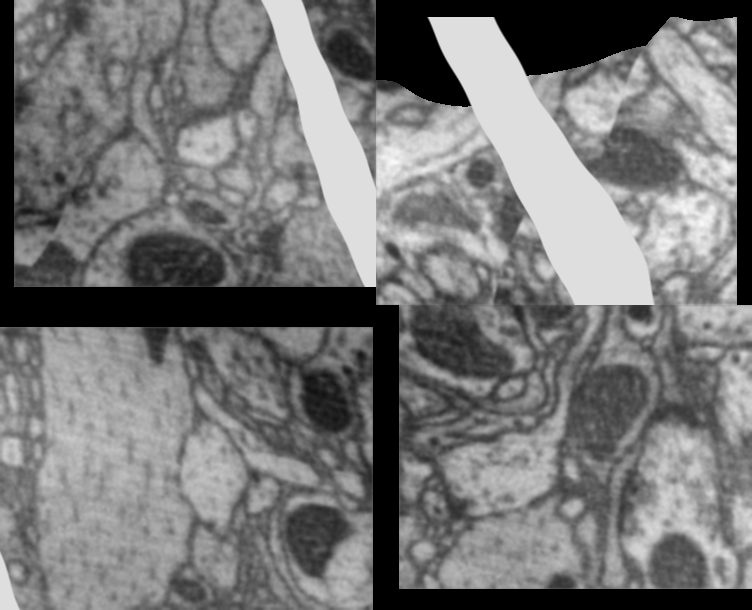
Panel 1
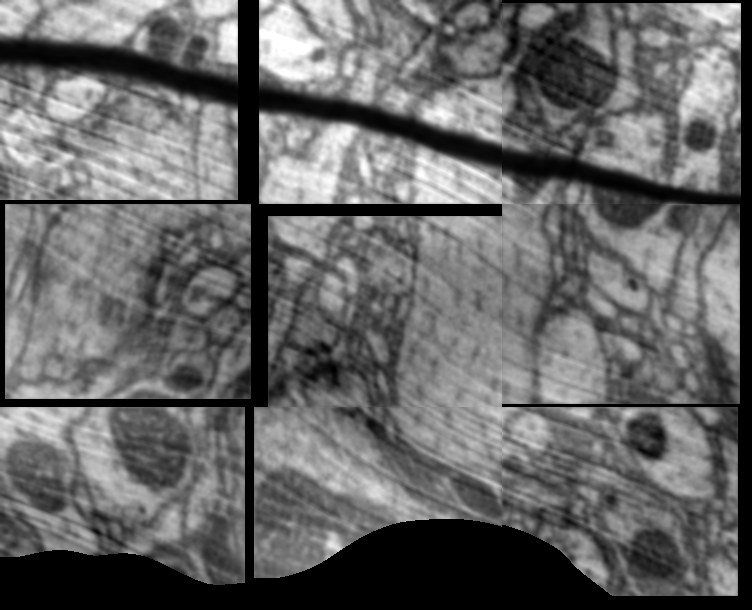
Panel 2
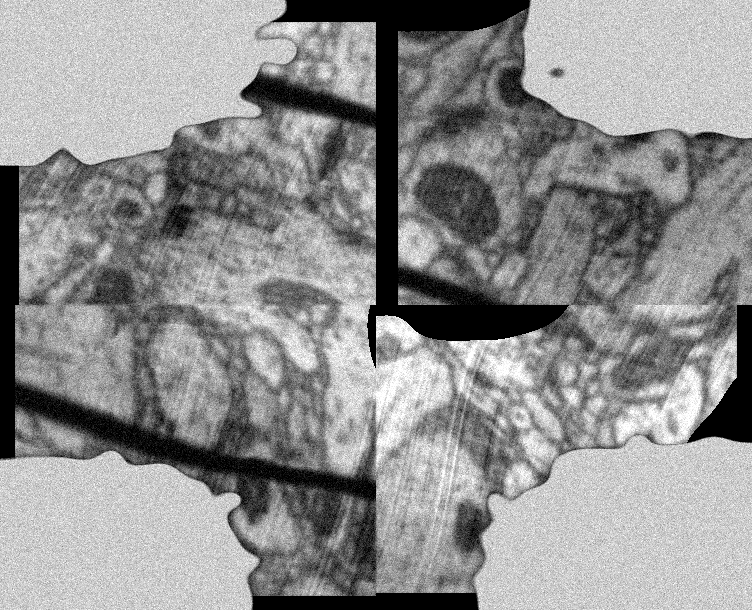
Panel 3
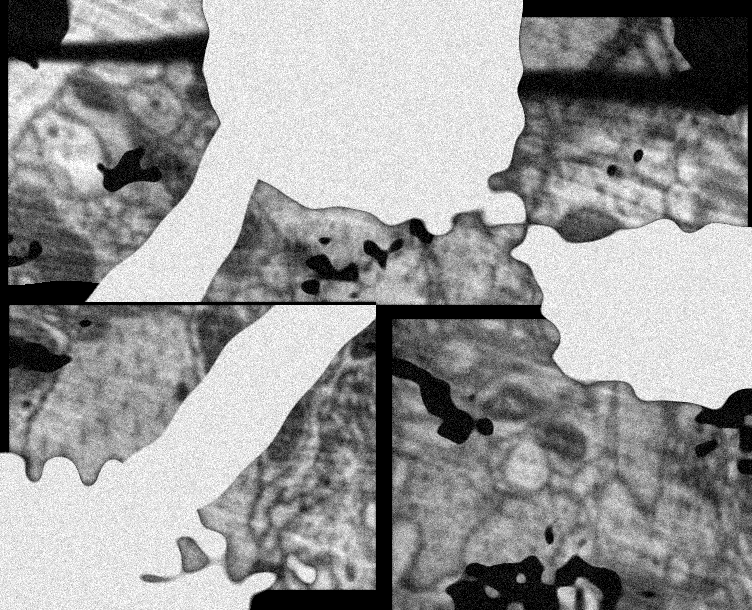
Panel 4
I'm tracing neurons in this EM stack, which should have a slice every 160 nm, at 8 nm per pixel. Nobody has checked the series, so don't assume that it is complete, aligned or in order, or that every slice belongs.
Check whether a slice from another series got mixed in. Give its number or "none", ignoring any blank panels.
none

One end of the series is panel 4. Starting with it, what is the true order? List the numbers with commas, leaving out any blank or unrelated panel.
4, 3, 2, 1

